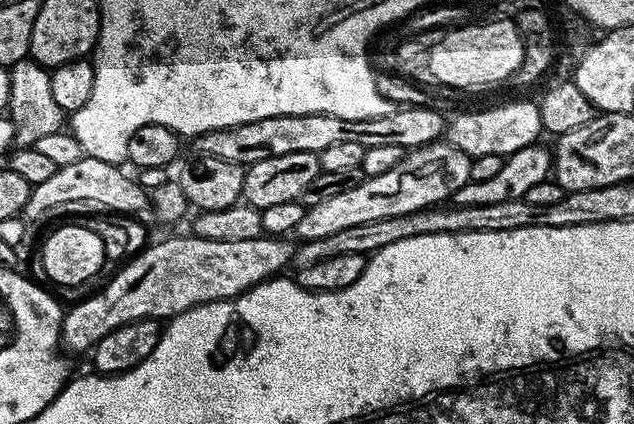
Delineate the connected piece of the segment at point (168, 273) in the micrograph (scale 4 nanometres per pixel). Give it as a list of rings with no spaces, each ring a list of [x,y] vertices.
[[[187,236],[187,238],[166,238],[155,246],[147,245],[133,255],[134,258],[103,290],[95,292],[91,298],[78,302],[62,315],[63,347],[70,350],[89,351],[112,328],[120,328],[129,322],[141,318],[169,320],[180,312],[191,310],[194,306],[203,306],[206,302],[221,302],[239,298],[242,294],[253,291],[265,278],[278,273],[284,266],[289,267],[294,261],[295,243],[282,236],[263,236],[256,240],[204,240]]]

